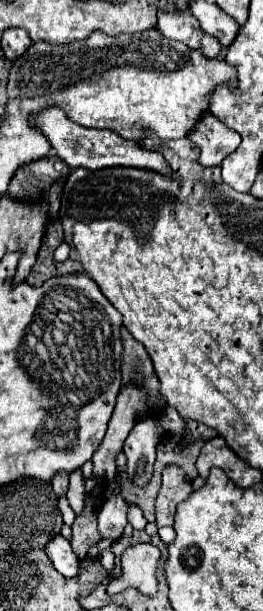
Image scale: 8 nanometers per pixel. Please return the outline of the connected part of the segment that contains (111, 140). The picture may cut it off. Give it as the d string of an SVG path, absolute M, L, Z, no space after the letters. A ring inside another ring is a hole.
M48 108L32 118L32 124L38 126L46 138L50 140L54 152L70 166L70 168L90 168L90 170L102 170L102 168L114 168L114 166L130 166L130 168L144 168L144 170L154 170L164 176L172 174L168 162L162 158L160 152L146 150L134 140L126 140L118 136L112 130L88 130L82 126L76 126L70 122L60 108Z

